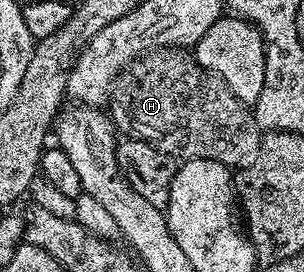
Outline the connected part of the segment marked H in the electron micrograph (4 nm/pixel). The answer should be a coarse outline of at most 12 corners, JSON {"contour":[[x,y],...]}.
{"contour":[[181,47],[114,83],[125,138],[175,161],[241,169],[264,138],[253,110]]}

